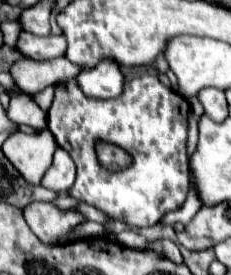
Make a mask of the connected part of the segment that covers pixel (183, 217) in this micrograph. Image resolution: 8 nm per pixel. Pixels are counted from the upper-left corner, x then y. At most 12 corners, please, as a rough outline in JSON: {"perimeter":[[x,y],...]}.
{"perimeter":[[189,176],[189,194],[179,210],[169,212],[161,222],[187,224],[199,212],[197,188]]}

